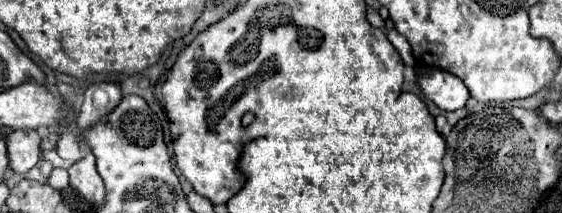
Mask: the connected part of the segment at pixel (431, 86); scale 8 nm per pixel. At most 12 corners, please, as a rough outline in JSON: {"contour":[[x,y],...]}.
{"contour":[[423,67],[419,89],[443,111],[463,109],[469,89],[455,75]]}

